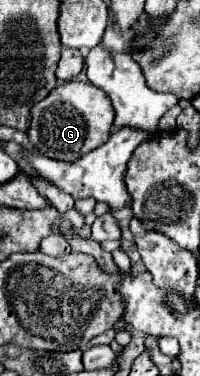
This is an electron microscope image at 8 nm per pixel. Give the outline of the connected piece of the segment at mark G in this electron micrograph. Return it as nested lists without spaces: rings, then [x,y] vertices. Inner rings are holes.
[[[66,81],[50,91],[46,99],[32,107],[32,123],[28,137],[32,145],[46,157],[60,161],[76,161],[92,149],[108,141],[114,123],[112,103],[92,83]]]

